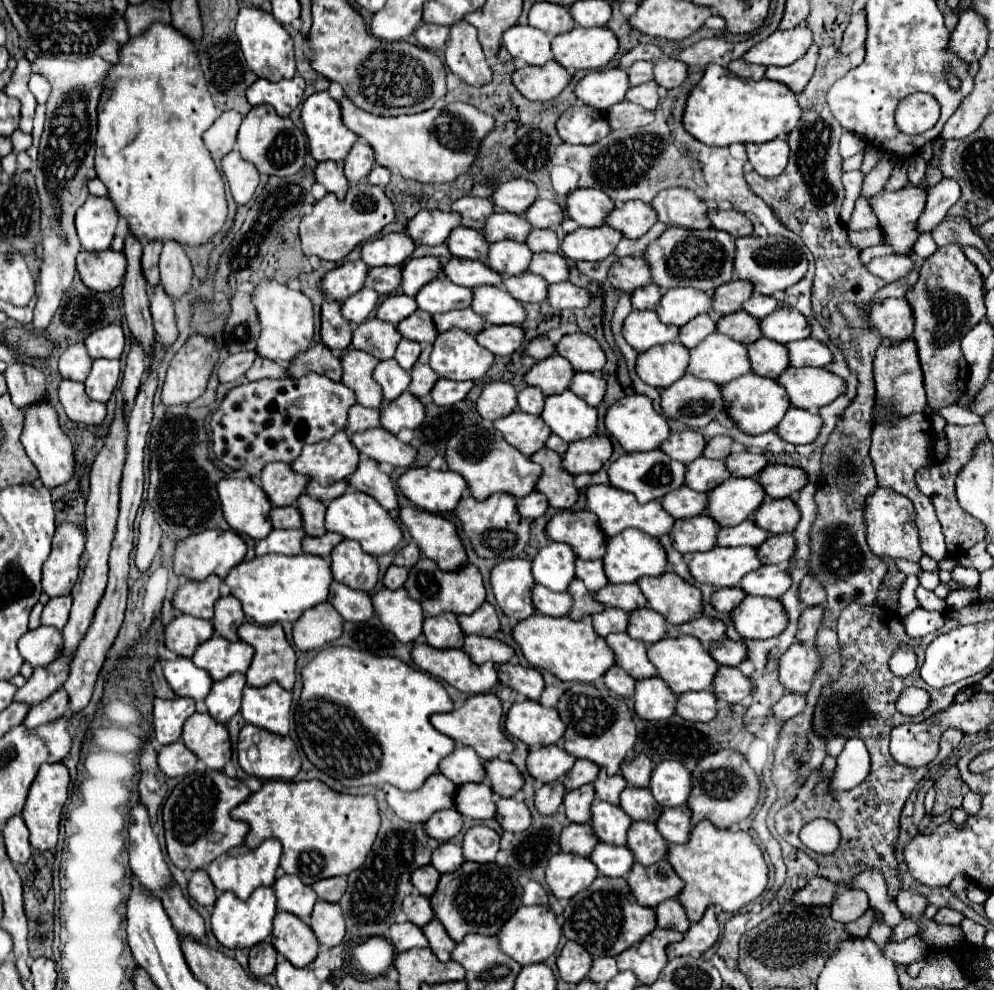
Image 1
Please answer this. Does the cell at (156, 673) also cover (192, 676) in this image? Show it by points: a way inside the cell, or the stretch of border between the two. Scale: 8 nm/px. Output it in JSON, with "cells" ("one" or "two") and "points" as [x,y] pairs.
{"cells":"two","points":[[162,662],[162,669],[165,678],[167,679],[167,682],[169,683],[171,690],[173,690],[173,692],[176,694],[176,697]]}

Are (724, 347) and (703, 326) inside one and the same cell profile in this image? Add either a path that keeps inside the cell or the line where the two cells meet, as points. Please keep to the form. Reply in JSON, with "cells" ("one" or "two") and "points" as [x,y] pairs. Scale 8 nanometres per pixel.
{"cells":"two","points":[[689,349],[698,346],[699,342],[702,342],[707,336],[709,336],[709,334],[714,334],[716,331]]}

